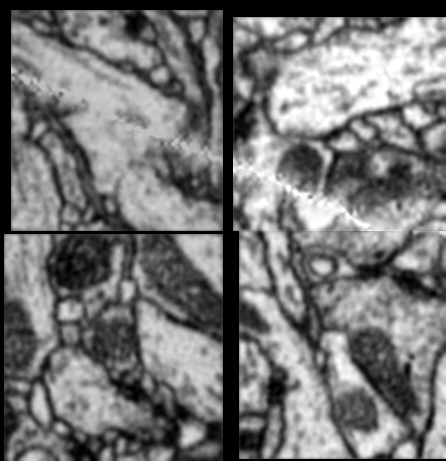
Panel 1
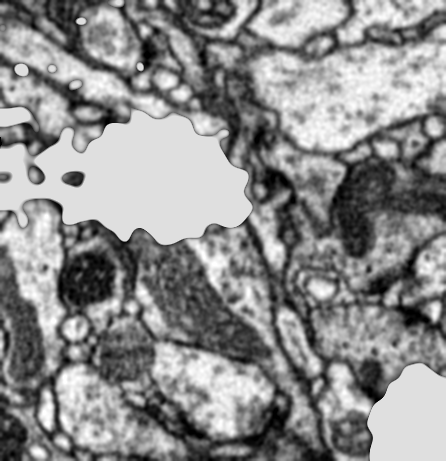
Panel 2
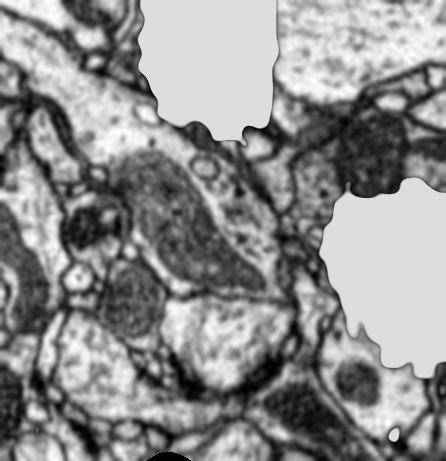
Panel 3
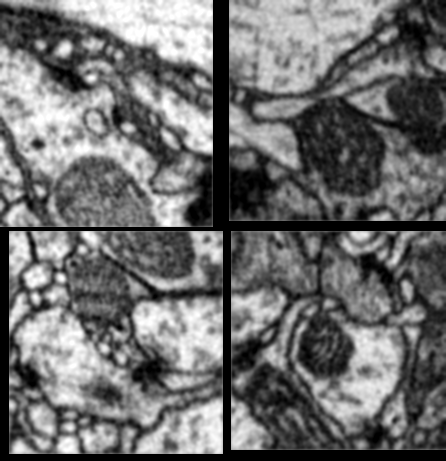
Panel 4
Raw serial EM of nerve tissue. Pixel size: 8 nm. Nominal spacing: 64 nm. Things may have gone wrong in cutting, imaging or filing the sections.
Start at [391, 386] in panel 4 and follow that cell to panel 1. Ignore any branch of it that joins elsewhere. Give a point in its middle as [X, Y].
[373, 430]

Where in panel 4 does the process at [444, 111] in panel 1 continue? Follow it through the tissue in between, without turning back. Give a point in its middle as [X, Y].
[439, 57]

